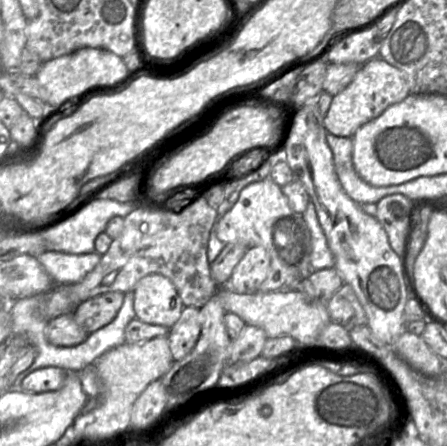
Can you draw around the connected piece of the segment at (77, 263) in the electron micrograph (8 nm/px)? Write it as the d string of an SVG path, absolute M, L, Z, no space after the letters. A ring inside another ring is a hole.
M45 251L37 260L53 279L55 284L76 284L100 262L101 255L96 251L87 254L68 254Z

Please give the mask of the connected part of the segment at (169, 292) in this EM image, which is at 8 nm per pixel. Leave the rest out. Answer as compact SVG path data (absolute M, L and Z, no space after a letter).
M158 273L140 279L133 289L133 294L136 318L146 324L170 329L184 309L174 284Z

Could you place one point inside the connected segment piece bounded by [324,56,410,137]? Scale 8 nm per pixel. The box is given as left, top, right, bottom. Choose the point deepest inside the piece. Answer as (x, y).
(378, 85)

